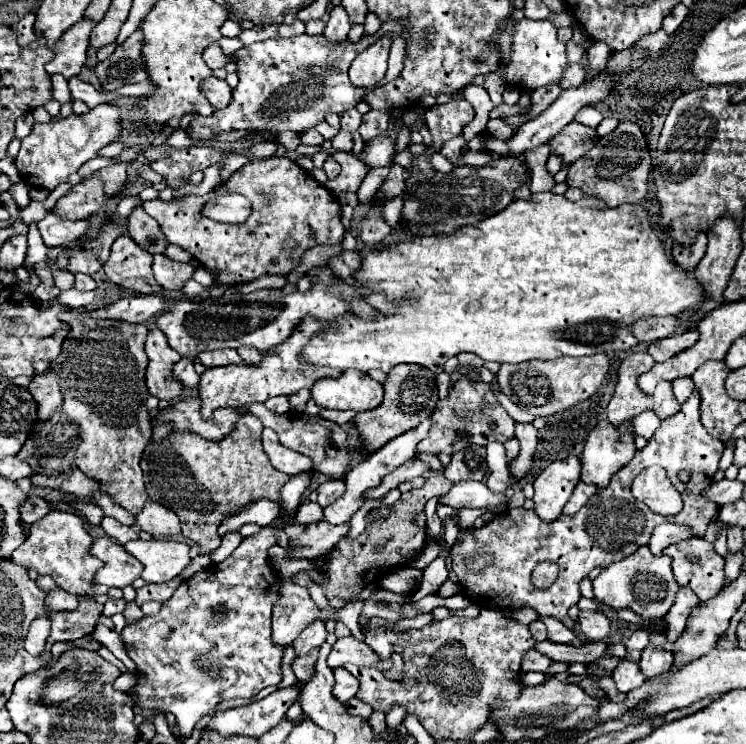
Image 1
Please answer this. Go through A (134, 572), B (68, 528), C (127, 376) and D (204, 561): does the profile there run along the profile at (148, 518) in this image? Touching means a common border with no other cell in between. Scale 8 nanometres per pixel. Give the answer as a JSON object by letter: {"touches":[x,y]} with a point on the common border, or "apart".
{"A":"apart","B":"apart","C":{"touches":[142,509]},"D":"apart"}

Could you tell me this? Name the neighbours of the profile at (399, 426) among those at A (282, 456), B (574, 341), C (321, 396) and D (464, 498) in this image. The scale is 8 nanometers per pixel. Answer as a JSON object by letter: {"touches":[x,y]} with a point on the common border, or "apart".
{"A":"apart","B":{"touches":[413,363]},"C":{"touches":[378,405]},"D":"apart"}

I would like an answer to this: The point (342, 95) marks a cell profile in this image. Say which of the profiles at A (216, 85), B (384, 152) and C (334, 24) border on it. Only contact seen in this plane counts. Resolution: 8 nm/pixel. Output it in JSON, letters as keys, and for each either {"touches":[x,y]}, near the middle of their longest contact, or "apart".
{"A":{"touches":[228,103]},"B":"apart","C":{"touches":[331,40]}}

